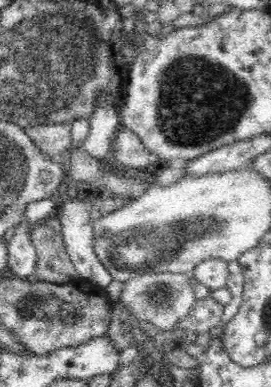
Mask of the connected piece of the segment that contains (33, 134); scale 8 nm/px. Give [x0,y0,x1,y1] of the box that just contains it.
[25,122,71,161]

